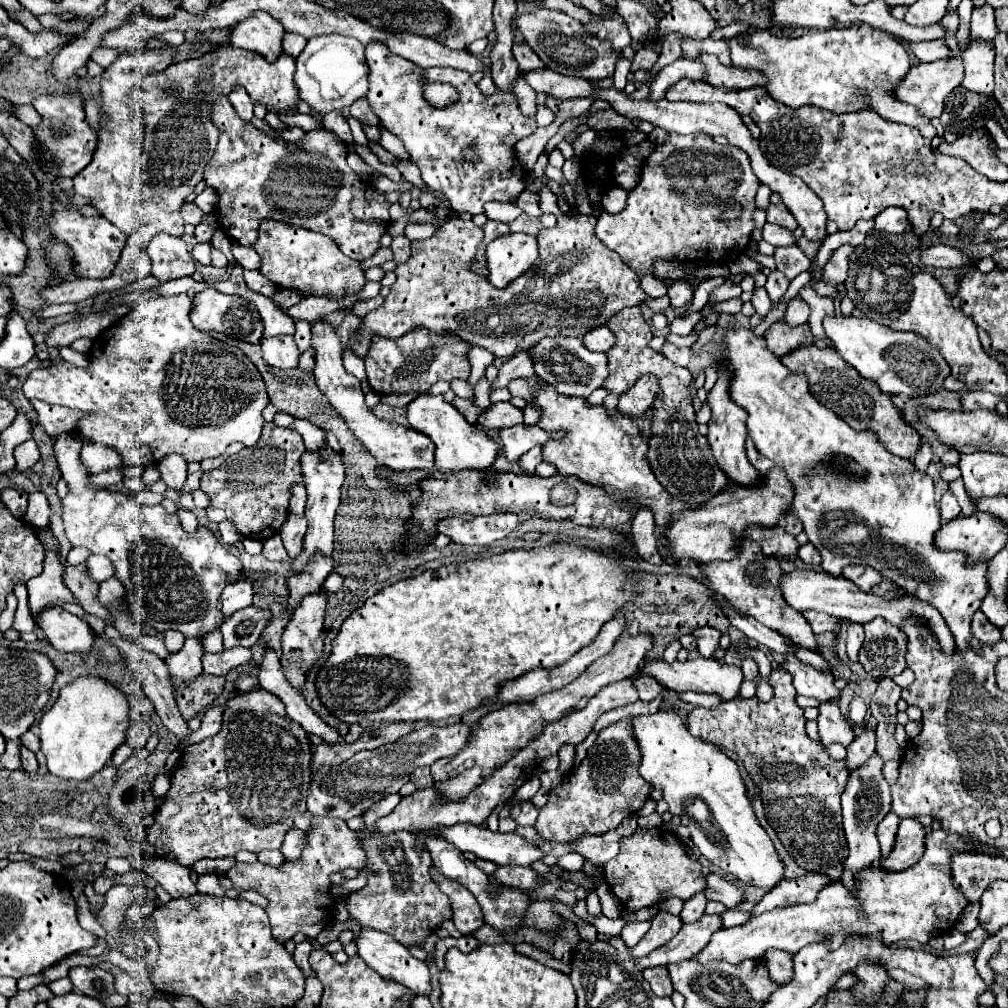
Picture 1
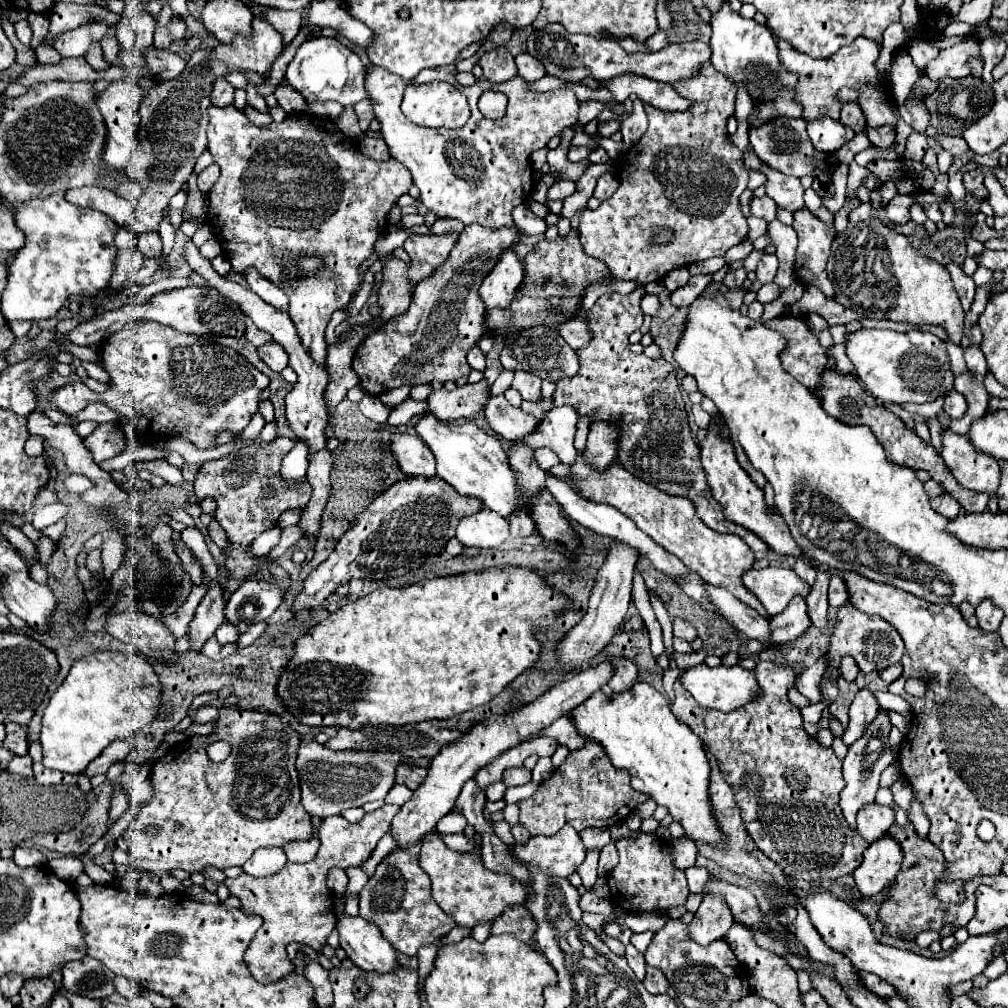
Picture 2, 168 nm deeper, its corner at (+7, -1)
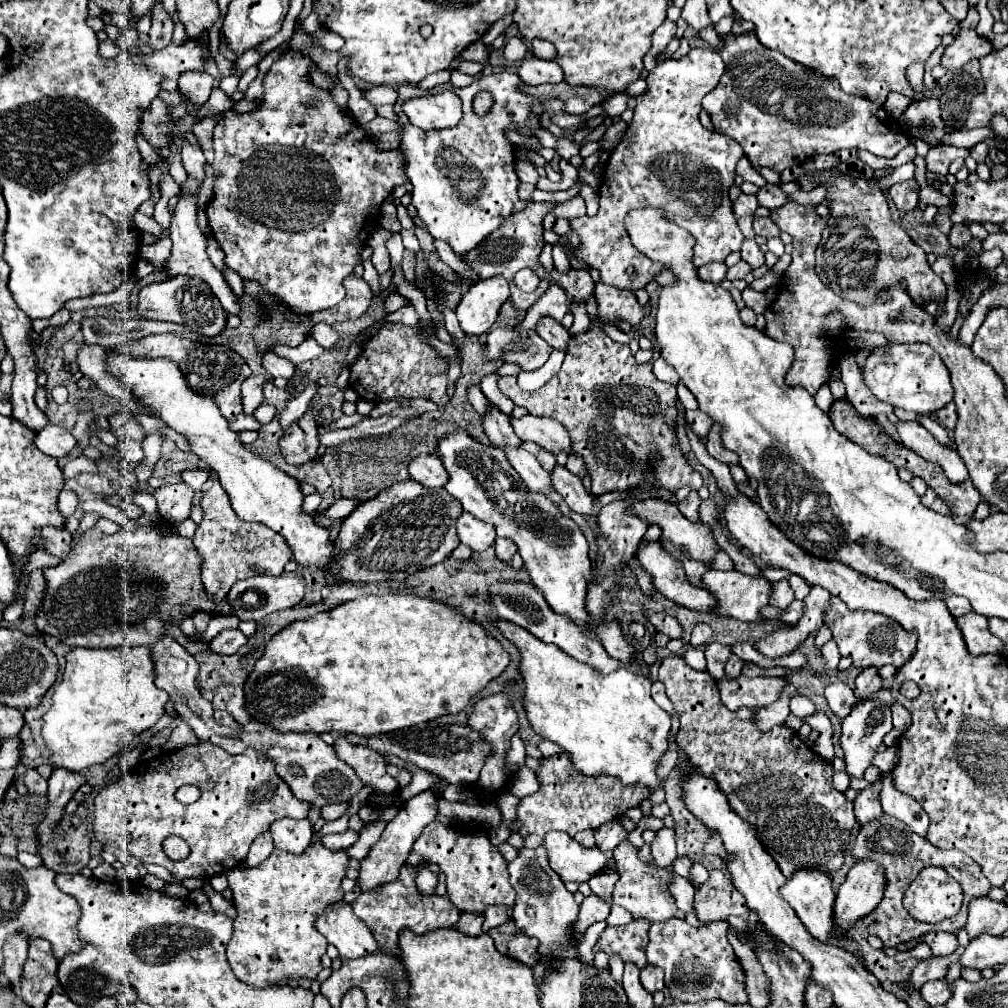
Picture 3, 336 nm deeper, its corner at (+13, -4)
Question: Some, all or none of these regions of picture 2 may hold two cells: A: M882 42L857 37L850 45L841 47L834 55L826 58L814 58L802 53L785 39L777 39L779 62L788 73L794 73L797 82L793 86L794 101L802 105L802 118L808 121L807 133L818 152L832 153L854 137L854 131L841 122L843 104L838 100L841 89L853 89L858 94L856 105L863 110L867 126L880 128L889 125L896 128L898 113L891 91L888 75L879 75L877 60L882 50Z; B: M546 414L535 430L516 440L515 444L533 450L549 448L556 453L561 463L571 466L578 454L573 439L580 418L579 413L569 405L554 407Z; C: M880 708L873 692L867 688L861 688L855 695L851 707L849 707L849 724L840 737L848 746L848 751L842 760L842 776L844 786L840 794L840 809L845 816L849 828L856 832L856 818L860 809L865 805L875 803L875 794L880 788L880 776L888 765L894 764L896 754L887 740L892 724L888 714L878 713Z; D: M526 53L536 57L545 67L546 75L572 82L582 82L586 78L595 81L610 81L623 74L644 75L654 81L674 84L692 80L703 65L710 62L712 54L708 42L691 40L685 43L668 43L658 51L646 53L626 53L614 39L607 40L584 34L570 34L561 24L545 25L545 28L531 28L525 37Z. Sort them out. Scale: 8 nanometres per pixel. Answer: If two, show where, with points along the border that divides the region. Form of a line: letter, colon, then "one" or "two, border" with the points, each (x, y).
A: two, border (840, 120), (823, 116), (808, 122)
B: one
C: two, border (878, 713), (863, 729), (861, 735), (848, 746)
D: one

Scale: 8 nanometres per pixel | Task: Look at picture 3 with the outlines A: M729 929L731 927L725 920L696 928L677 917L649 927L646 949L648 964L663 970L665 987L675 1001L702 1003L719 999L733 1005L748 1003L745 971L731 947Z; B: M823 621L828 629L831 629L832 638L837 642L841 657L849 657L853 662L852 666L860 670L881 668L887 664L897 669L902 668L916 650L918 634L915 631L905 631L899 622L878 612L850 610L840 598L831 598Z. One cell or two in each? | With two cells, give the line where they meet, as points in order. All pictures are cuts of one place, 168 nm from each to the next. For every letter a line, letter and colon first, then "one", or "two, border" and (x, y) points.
A: one
B: one

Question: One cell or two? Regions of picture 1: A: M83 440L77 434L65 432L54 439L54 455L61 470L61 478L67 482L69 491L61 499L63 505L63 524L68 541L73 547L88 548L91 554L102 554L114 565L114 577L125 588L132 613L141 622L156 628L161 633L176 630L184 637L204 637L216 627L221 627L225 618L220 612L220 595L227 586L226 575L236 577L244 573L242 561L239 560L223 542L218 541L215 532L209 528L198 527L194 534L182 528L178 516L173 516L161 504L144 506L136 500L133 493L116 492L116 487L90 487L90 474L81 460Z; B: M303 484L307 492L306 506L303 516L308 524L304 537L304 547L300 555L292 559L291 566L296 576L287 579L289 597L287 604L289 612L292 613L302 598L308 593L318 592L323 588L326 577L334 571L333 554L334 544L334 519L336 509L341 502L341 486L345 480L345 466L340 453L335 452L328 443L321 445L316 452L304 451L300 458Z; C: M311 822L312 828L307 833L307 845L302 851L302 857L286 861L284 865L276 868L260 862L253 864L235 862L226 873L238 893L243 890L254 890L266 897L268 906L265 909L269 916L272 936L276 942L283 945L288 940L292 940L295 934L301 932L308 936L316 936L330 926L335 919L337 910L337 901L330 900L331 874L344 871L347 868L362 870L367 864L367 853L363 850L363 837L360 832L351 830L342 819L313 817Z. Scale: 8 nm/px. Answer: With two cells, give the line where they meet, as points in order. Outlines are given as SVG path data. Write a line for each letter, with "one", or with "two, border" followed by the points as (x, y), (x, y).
A: one
B: two, border (330, 556), (316, 552), (307, 561), (298, 575)
C: one

